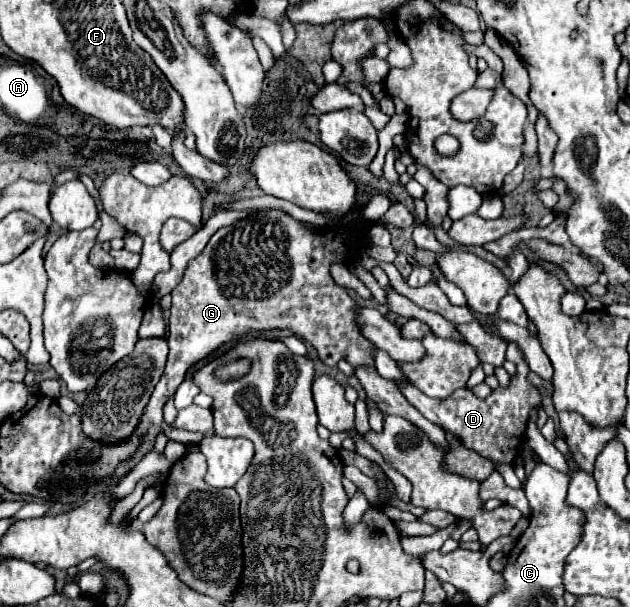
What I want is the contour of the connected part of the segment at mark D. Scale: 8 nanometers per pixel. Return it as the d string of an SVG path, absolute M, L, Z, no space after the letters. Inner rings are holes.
M509 343L507 359L517 365L517 377L511 379L511 385L507 389L497 387L487 399L477 399L469 389L457 389L447 399L431 399L413 385L401 385L401 391L407 401L421 411L423 417L439 425L443 431L453 433L463 447L489 459L495 469L499 465L515 465L515 459L519 457L521 447L525 445L523 433L527 429L529 411L531 407L541 403L541 395L525 381L529 369L523 361L523 353L519 353L519 347L515 343Z

